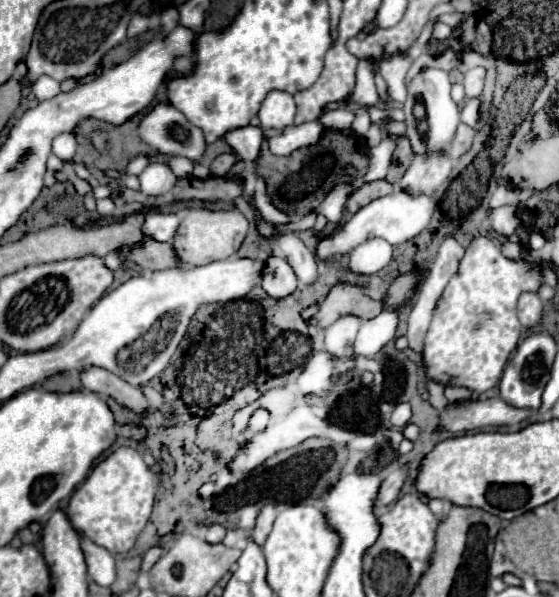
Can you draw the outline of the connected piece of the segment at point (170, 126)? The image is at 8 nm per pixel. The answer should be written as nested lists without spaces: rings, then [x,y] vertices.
[[[156,104],[138,124],[138,136],[166,156],[182,156],[200,162],[206,150],[204,134],[192,126],[172,104]]]

